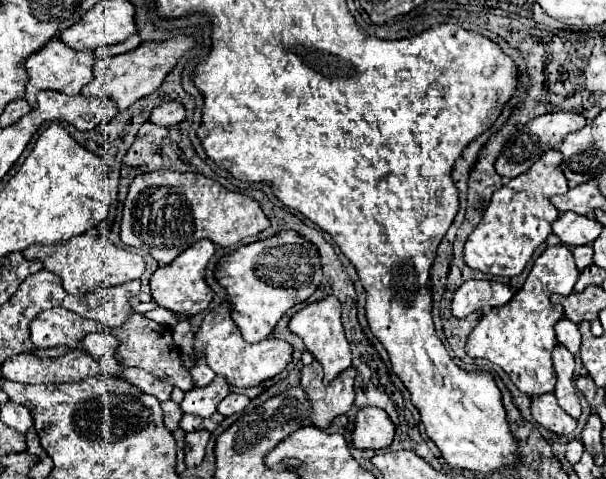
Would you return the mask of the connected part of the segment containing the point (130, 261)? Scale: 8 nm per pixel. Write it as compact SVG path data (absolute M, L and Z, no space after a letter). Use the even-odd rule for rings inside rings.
M77 235L63 245L49 245L49 247L33 245L29 249L25 249L23 257L27 261L37 259L43 263L43 267L47 271L57 273L63 279L63 289L71 295L87 295L97 289L123 285L127 281L139 279L145 271L145 261L141 255L115 247L111 241L107 241L103 237L89 237L89 235Z

